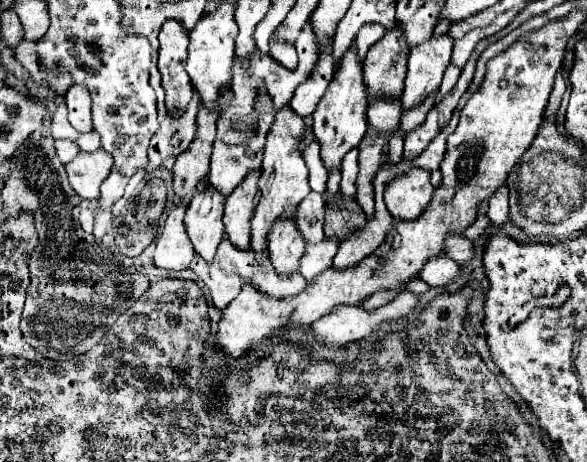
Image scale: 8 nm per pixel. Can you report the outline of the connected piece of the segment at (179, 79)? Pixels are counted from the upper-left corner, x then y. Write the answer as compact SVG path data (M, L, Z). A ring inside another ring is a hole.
M168 19L162 25L158 39L160 39L158 71L162 73L162 87L166 89L166 107L170 115L180 115L192 97L192 81L184 67L188 31L184 31L184 25L180 21Z

